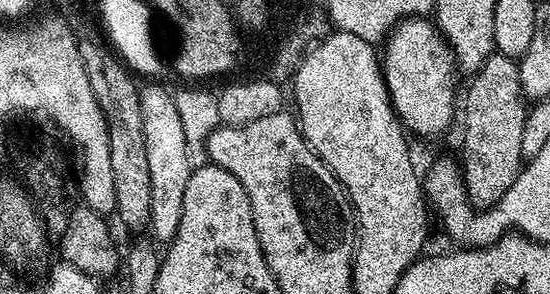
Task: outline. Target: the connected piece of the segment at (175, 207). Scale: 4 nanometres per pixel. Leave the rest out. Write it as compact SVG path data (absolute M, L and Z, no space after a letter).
M151 82L140 89L140 104L143 107L143 133L147 138L147 157L151 184L151 222L156 241L170 242L180 225L181 207L184 202L186 183L193 171L190 152L187 151L186 136L177 113L174 97L165 89Z

